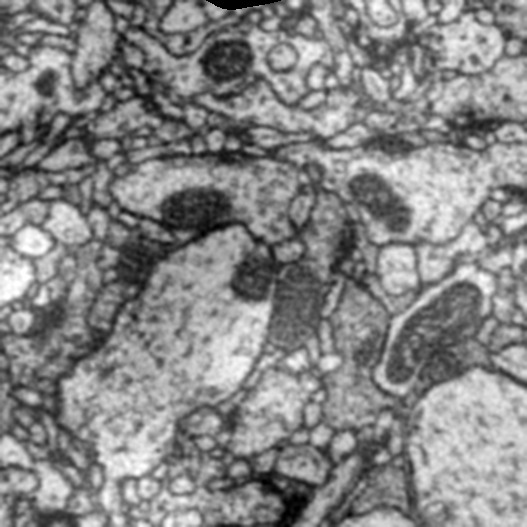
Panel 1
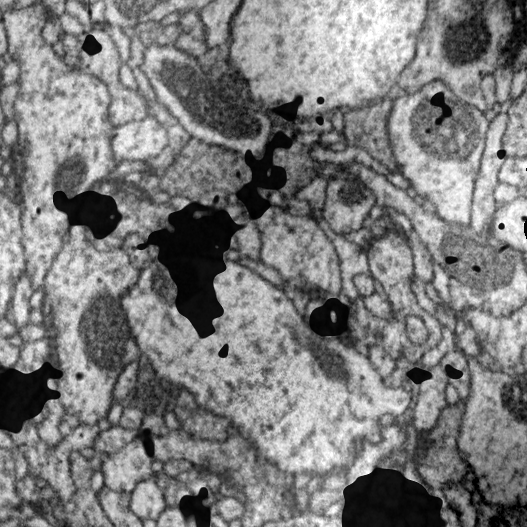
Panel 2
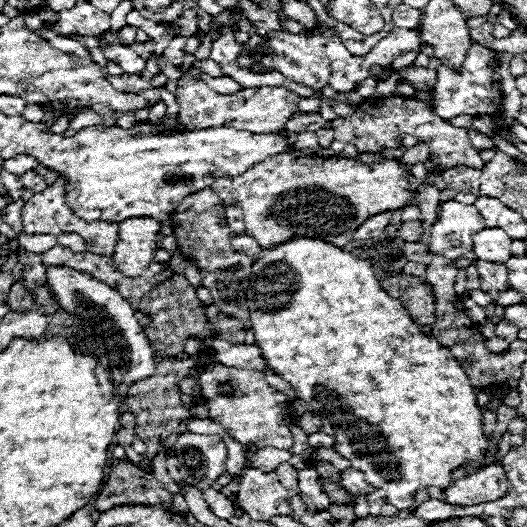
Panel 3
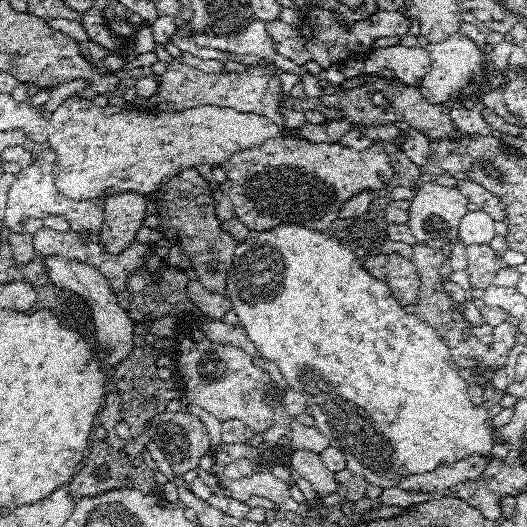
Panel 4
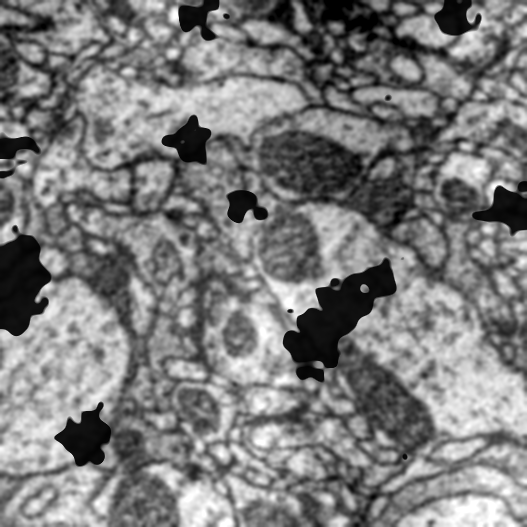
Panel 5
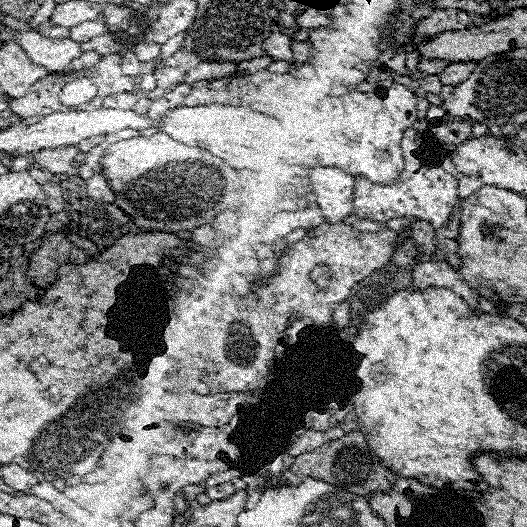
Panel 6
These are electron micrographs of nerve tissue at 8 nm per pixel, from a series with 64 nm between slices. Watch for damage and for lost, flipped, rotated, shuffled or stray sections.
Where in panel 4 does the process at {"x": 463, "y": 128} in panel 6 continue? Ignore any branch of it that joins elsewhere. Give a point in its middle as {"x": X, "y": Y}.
{"x": 16, "y": 153}

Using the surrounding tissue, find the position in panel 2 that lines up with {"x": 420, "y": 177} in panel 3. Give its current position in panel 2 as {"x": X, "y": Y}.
{"x": 76, "y": 430}

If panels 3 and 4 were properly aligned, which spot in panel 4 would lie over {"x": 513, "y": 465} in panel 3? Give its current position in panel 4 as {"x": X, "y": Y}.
{"x": 495, "y": 449}

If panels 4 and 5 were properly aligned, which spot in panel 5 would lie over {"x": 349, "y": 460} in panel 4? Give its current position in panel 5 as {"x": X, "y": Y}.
{"x": 378, "y": 428}

